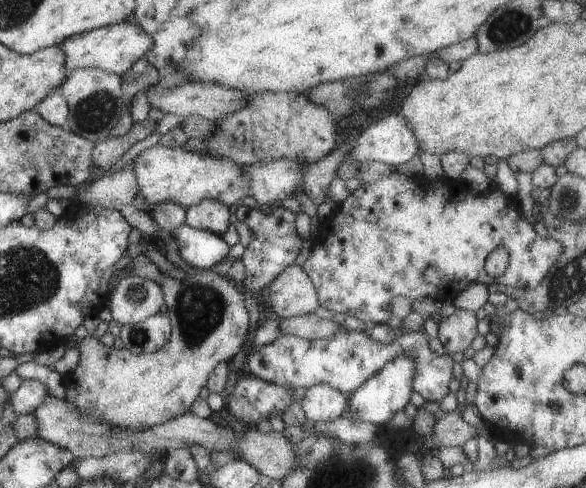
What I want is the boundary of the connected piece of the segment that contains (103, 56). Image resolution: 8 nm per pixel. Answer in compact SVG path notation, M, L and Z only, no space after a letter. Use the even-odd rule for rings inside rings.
M125 20L125 22L101 26L89 30L89 32L70 36L60 46L65 52L65 68L67 68L67 71L99 68L120 76L127 72L147 51L150 51L155 44L153 38L141 26Z

